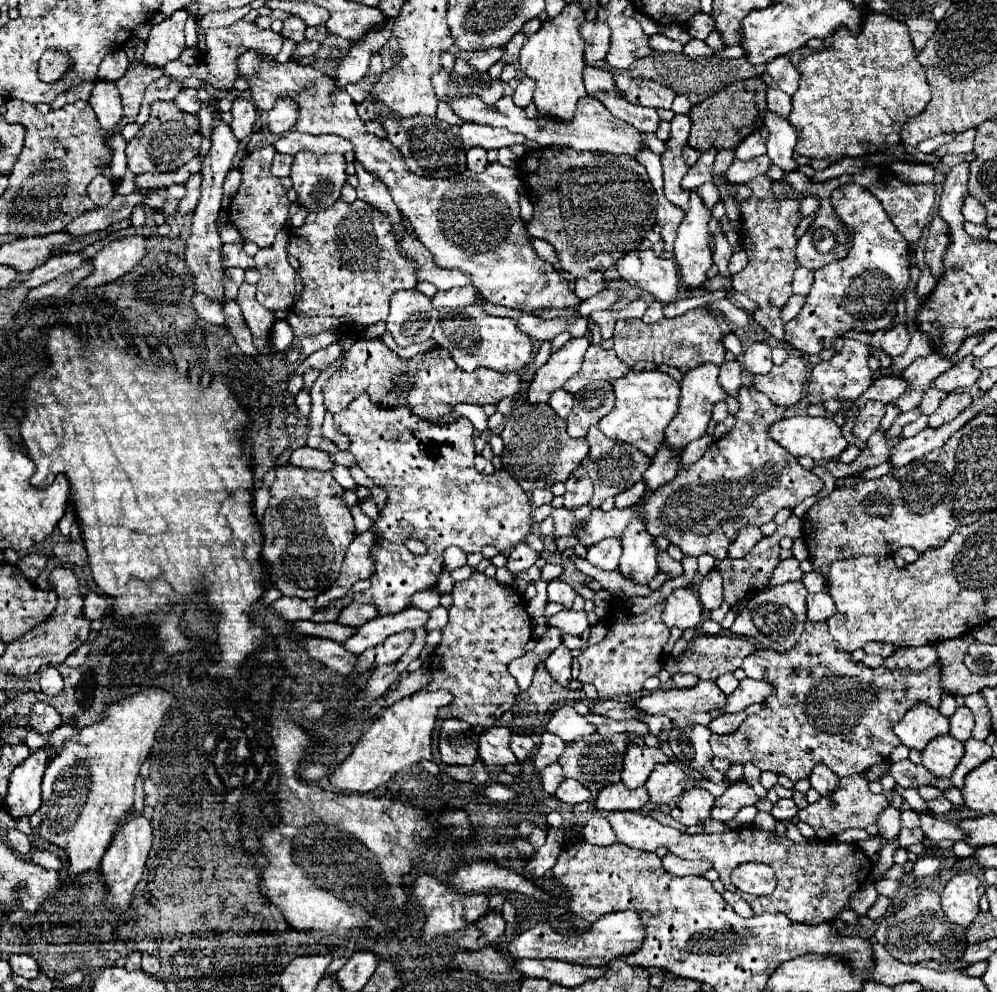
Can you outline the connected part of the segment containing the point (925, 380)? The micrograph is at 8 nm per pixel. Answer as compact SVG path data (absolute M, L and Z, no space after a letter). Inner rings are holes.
M931 352L929 356L917 358L905 372L901 374L901 380L907 382L907 392L893 400L893 404L901 412L915 410L923 398L923 394L931 388L933 380L941 376L945 370L951 368L951 358L943 358L937 352Z

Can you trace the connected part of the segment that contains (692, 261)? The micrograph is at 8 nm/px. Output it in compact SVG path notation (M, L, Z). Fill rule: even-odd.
M693 190L691 208L679 226L673 250L681 274L681 290L691 292L703 288L707 272L713 264L709 228L707 228L709 218L711 210L705 208L697 190Z

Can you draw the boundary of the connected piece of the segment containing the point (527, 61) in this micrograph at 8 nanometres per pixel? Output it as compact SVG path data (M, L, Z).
M569 4L557 18L543 22L541 30L527 38L525 46L519 52L519 64L521 70L537 82L535 90L535 106L537 106L537 118L539 124L543 124L545 118L569 122L575 116L577 102L587 96L583 86L583 38L579 36L579 26L585 22L585 10L577 4Z

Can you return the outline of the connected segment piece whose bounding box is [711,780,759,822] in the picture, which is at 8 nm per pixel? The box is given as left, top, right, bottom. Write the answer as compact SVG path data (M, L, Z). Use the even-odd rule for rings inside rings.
M735 782L731 784L717 800L711 812L711 818L717 822L727 822L735 818L735 814L743 806L753 806L759 800L759 796L753 792L753 788L747 782Z

